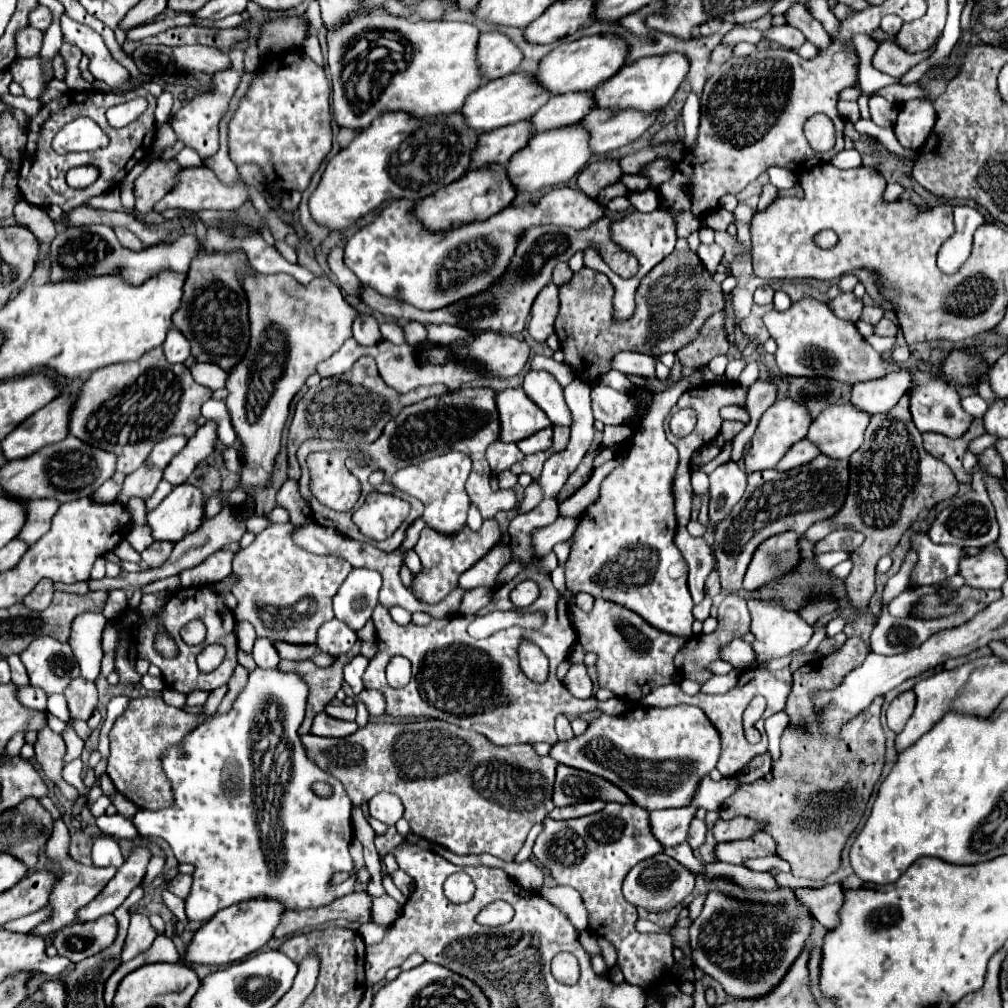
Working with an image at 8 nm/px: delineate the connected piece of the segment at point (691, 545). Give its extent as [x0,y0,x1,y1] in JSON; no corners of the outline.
[676,527,712,605]

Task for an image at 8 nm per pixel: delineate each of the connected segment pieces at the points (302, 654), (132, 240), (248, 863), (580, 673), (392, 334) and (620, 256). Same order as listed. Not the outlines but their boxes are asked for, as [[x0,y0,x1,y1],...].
[[276,641,334,667],[114,227,144,251],[134,669,356,921],[564,661,594,699],[380,323,406,345],[362,207,638,335]]

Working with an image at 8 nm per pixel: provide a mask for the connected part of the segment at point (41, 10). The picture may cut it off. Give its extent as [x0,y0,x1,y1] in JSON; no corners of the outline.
[30,5,52,31]

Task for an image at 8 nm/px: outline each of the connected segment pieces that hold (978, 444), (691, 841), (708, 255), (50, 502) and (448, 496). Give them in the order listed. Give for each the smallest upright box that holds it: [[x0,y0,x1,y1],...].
[[968,434,998,455],[688,819,706,847],[696,243,724,273],[16,499,60,545],[390,451,470,535]]

